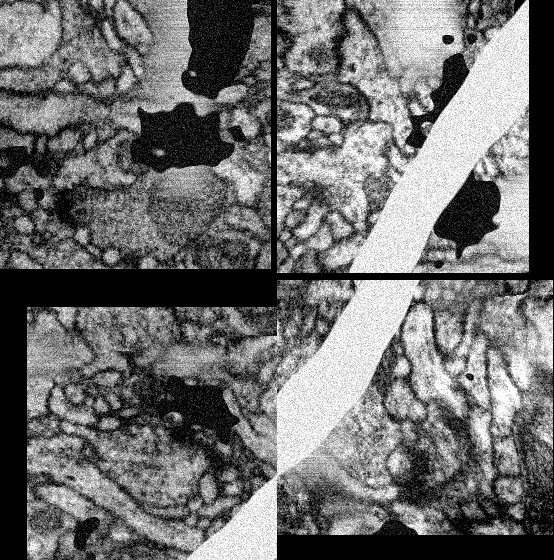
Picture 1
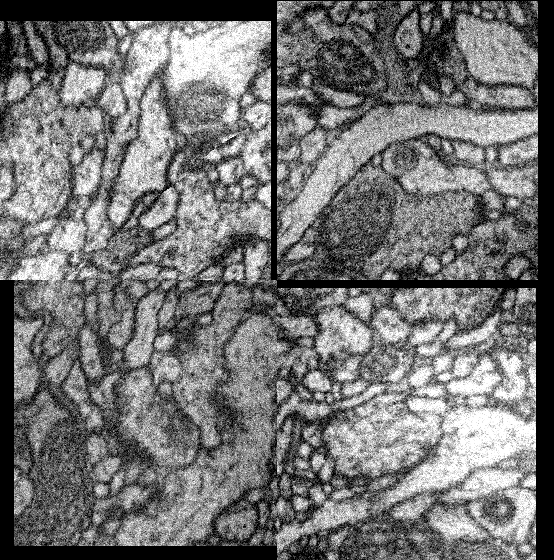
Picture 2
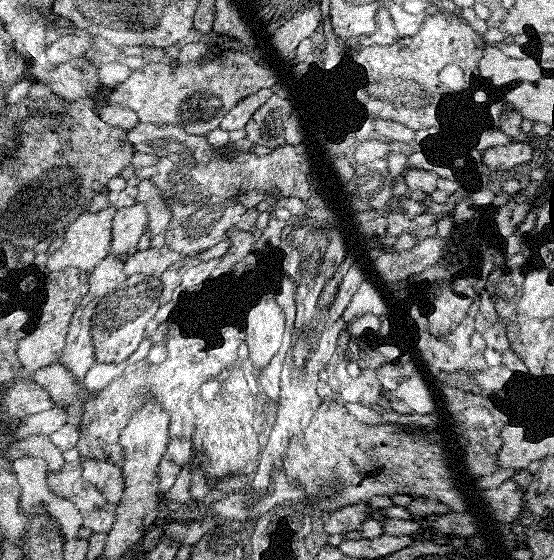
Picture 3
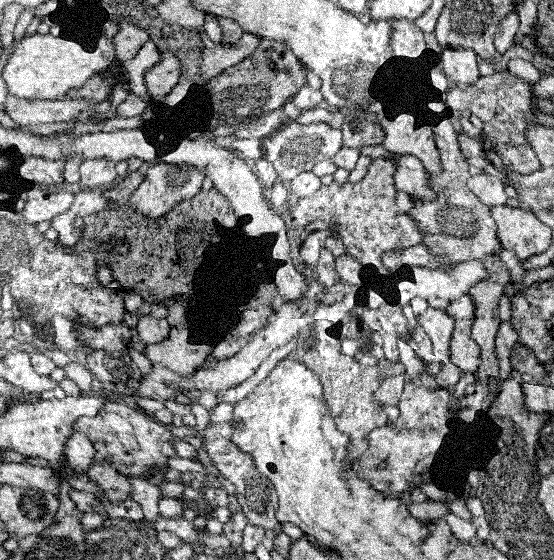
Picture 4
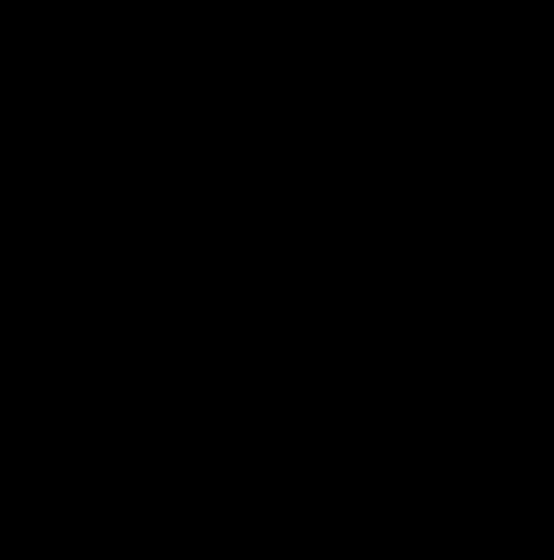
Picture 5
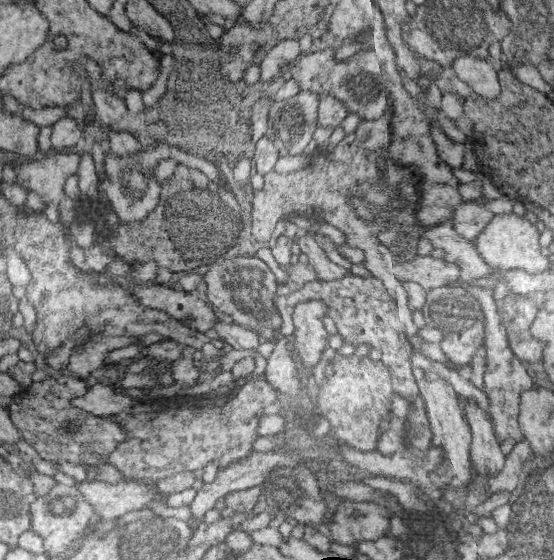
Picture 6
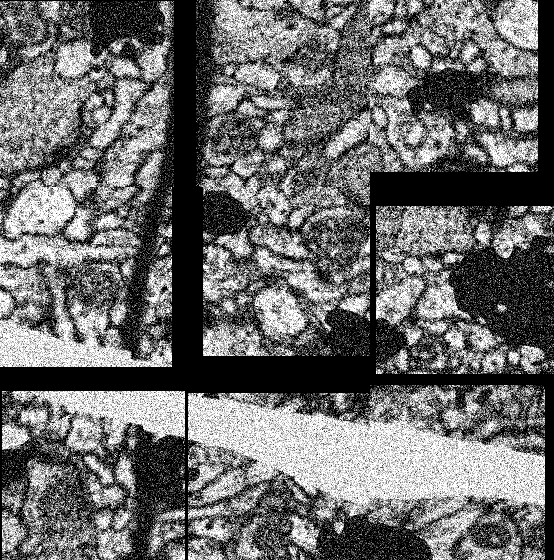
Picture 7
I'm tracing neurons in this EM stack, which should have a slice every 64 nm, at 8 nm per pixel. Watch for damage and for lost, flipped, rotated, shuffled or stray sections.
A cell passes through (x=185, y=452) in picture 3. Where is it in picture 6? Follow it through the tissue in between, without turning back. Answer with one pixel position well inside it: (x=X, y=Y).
(x=399, y=408)

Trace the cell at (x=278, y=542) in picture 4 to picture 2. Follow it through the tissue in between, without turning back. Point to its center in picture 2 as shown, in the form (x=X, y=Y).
(x=264, y=509)

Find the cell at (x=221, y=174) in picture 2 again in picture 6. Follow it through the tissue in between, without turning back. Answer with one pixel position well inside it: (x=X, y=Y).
(x=329, y=113)

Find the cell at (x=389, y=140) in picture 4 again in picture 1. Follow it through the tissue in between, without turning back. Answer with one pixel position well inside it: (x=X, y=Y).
(x=361, y=65)

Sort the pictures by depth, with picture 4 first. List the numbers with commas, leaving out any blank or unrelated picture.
4, 2, 1, 7, 6, 3

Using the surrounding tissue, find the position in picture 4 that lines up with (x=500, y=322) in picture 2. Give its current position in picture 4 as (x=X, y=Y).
(x=14, y=324)

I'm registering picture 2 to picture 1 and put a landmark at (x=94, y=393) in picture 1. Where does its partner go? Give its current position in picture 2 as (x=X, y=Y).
(x=438, y=368)

